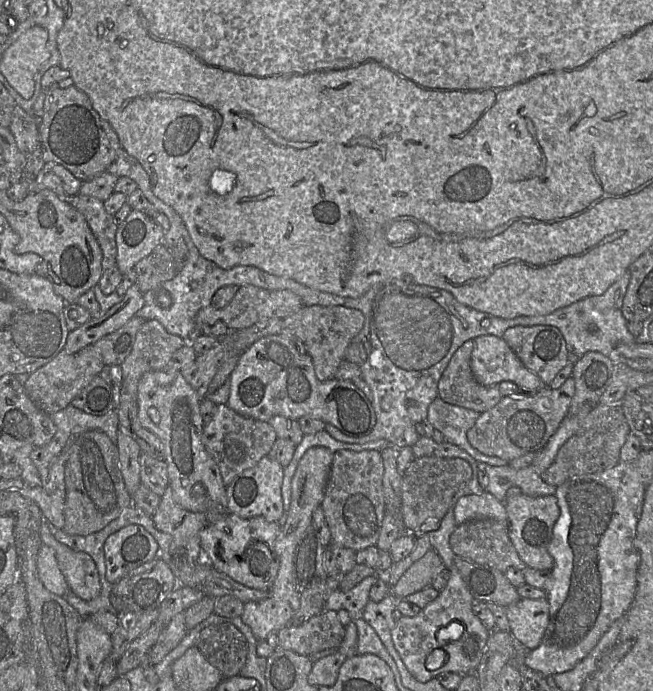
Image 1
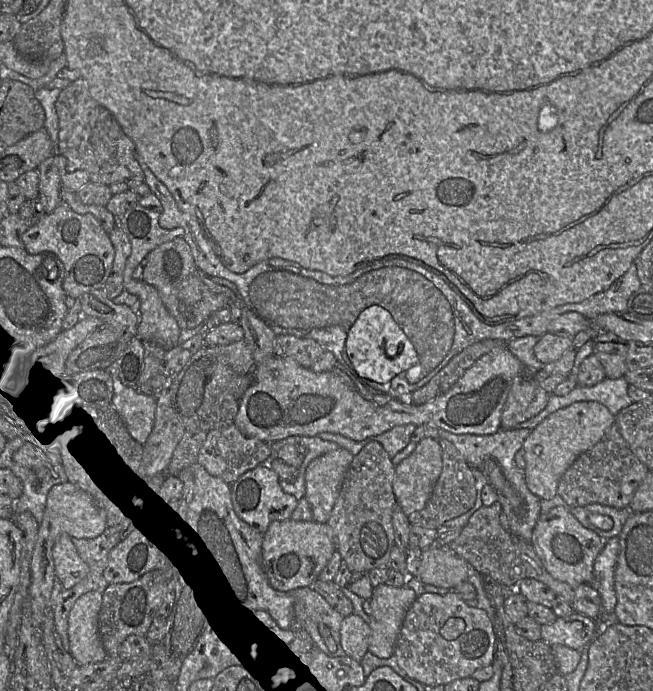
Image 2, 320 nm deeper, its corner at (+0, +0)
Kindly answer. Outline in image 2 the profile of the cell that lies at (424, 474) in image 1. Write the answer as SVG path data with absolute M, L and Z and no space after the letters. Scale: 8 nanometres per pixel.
M439 438L438 442L442 451L441 473L425 507L407 517L411 525L436 530L447 520L457 518L469 511L476 500L476 482L471 467L451 442L442 438Z

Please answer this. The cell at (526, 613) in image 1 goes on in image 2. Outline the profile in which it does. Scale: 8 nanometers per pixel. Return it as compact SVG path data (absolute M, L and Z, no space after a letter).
M573 612L566 617L557 617L551 624L541 625L541 639L550 646L564 645L580 650L598 633L598 623L587 616Z

